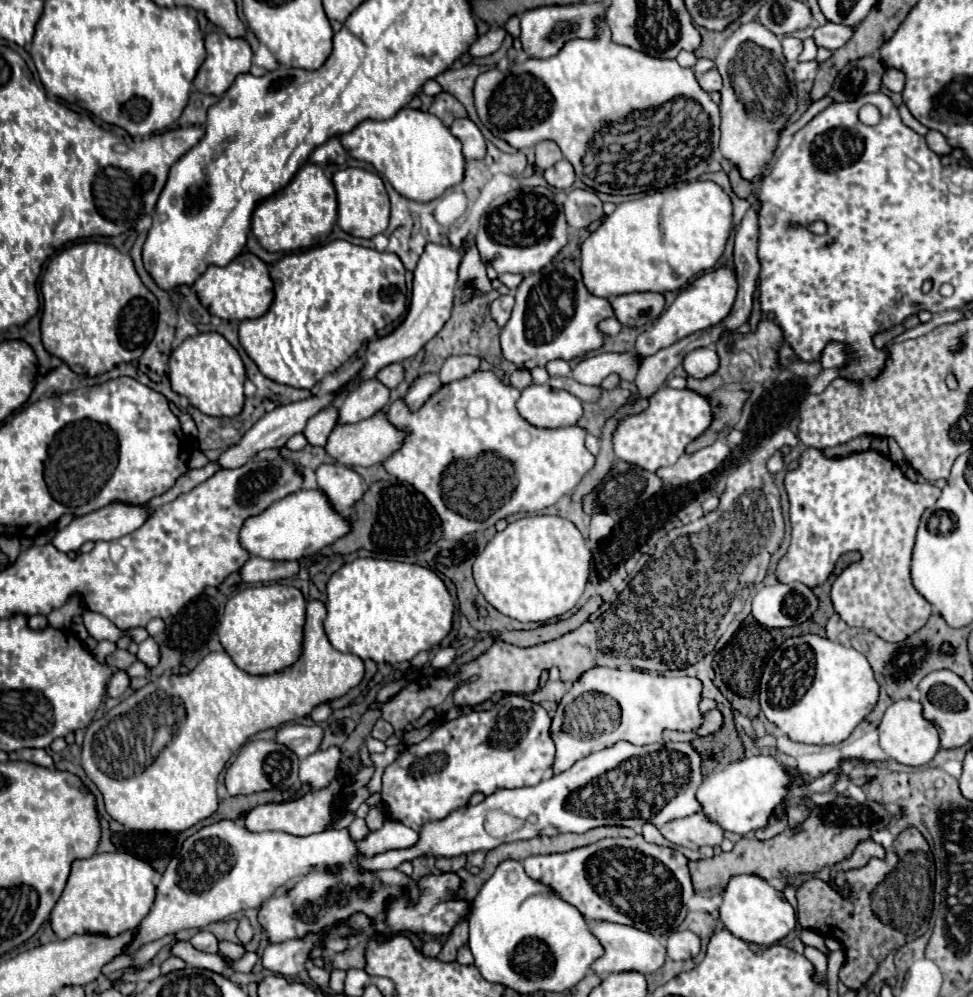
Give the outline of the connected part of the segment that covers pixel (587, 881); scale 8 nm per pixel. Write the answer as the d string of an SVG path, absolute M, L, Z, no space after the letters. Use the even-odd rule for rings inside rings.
M636 835L632 839L624 839L624 837L600 839L598 843L572 849L566 853L532 855L532 857L526 857L522 865L528 877L550 887L562 901L574 905L586 919L632 925L640 931L652 933L658 939L668 937L684 921L688 913L686 903L694 895L692 881L688 875L688 859L678 849L644 841L642 835Z

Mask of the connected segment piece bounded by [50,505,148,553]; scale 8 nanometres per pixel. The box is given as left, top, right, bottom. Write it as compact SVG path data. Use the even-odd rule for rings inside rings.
M108 505L104 509L98 509L94 513L82 515L72 519L70 525L66 525L64 529L56 531L54 537L50 539L50 543L62 551L62 553L70 553L70 551L80 551L80 547L86 541L114 541L118 537L124 537L132 531L136 531L144 521L148 519L148 509L146 507L130 507L130 505Z

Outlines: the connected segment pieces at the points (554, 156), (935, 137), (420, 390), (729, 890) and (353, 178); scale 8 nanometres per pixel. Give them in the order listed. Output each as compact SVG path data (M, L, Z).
M540 141L534 149L536 149L536 165L540 169L548 169L548 167L552 167L554 163L558 163L564 157L560 147L556 143L552 143L552 141Z
M930 131L928 135L926 135L926 143L928 143L928 147L932 149L932 151L936 151L936 155L950 155L950 151L952 151L952 147L946 143L946 139L944 139L944 135L942 133L938 133L938 131Z
M436 373L418 375L418 377L410 383L410 387L408 387L406 395L402 397L402 401L406 403L406 407L408 407L410 411L418 411L418 409L430 399L430 395L436 393L440 387L442 387L442 383L440 383L440 379L438 379Z
M736 875L726 885L724 899L720 905L720 921L738 939L756 945L774 945L794 929L796 913L778 887L774 889L758 875Z
M348 167L348 169L334 173L332 183L338 195L338 225L346 233L350 233L352 237L364 237L364 239L384 233L384 229L388 227L388 219L390 219L390 201L388 201L384 183L376 173Z

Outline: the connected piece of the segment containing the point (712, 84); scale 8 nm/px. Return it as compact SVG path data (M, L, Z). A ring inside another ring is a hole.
M710 69L708 73L704 73L700 79L698 79L700 87L706 91L706 93L712 93L712 91L720 91L722 87L722 77L716 69Z

